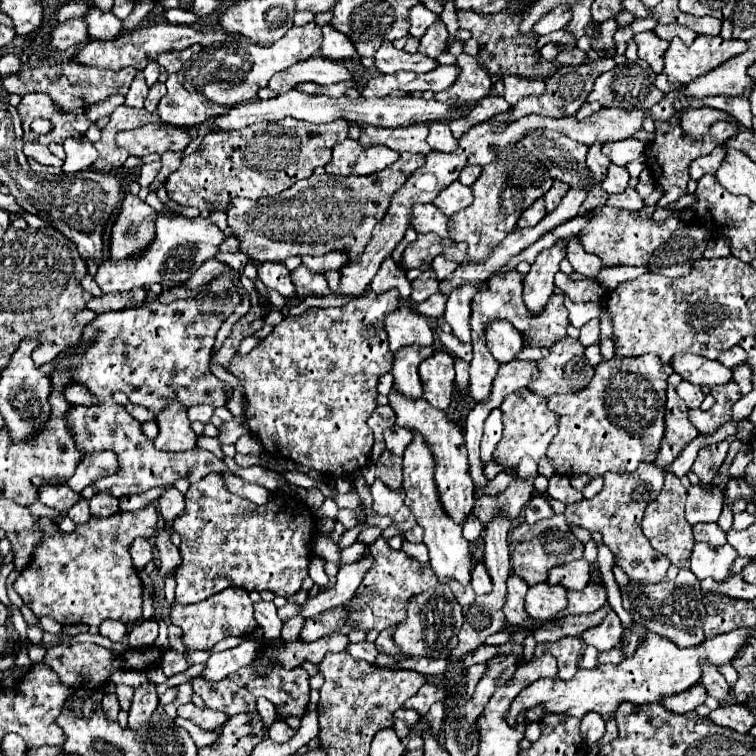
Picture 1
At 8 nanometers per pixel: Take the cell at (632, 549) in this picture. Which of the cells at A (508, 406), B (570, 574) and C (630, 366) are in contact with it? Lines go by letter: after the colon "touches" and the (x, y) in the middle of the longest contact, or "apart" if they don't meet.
A: apart
B: apart
C: touches (628, 472)

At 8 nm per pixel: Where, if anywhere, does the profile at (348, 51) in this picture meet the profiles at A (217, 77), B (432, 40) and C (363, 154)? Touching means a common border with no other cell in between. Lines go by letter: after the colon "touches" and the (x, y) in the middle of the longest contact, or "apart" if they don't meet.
A: touches (322, 40)
B: apart
C: apart

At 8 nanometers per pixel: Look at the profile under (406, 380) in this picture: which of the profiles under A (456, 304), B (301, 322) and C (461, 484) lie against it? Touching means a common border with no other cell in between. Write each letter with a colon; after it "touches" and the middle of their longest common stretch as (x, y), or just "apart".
A: apart
B: touches (392, 362)
C: touches (405, 396)

